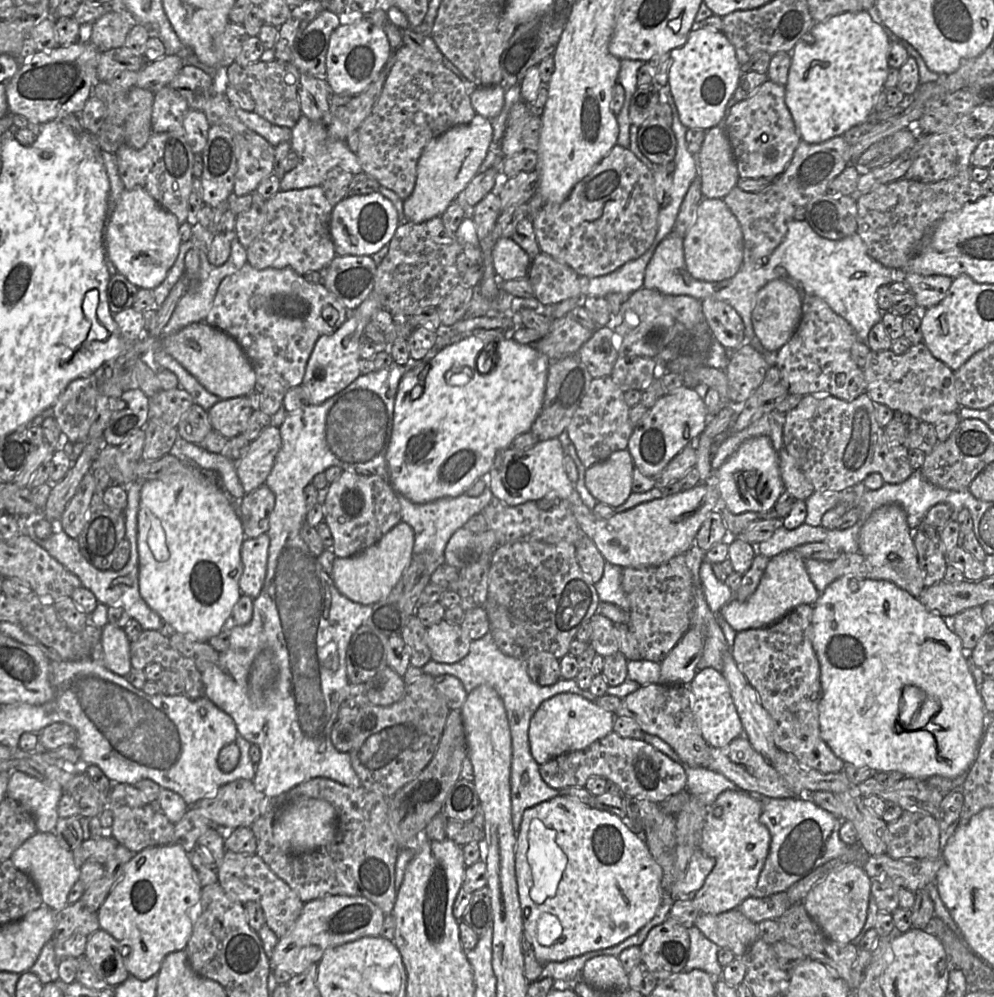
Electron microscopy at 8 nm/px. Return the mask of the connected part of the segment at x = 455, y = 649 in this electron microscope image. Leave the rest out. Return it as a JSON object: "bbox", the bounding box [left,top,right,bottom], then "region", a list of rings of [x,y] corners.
{"bbox":[425,619,472,664],"region":[[[444,619],[426,628],[425,640],[431,660],[448,664],[464,658],[472,641],[459,625],[449,624]]]}

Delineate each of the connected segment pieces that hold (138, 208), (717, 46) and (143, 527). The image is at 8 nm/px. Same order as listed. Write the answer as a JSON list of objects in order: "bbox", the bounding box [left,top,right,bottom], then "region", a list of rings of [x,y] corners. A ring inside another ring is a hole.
[{"bbox":[103,187,182,290],"region":[[[141,187],[124,189],[109,226],[103,224],[103,254],[106,247],[117,271],[139,289],[153,290],[166,278],[182,243],[176,216],[163,208]]]},{"bbox":[668,27,742,130],"region":[[[694,27],[686,43],[669,52],[671,65],[668,85],[678,110],[679,119],[687,128],[708,130],[719,124],[742,74],[734,46],[723,32]]]},{"bbox":[137,474,246,642],"region":[[[182,474],[145,480],[140,491],[137,515],[139,555],[139,592],[172,632],[207,642],[228,628],[233,607],[242,592],[239,579],[243,573],[241,547],[246,539],[242,522],[216,481]]]}]

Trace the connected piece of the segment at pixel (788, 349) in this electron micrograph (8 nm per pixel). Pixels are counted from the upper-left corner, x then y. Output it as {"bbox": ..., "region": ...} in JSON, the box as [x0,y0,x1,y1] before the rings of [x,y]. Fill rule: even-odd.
{"bbox":[776,296,865,402],"region":[[[819,296],[802,297],[802,315],[791,338],[777,351],[776,367],[789,393],[801,395],[829,393],[850,402],[865,392],[863,371],[851,358],[851,346],[857,341],[852,326]]]}

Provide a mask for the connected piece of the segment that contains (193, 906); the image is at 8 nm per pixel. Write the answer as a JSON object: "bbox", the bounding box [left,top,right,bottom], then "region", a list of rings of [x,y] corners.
{"bbox":[97,845,202,981],"region":[[[181,845],[154,846],[134,854],[125,865],[121,879],[97,912],[100,928],[131,948],[129,955],[125,957],[129,975],[146,981],[158,975],[162,962],[169,953],[186,949],[201,911],[201,896],[202,887],[192,867],[189,853]]]}

